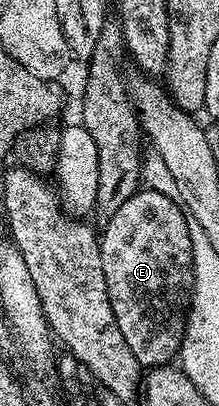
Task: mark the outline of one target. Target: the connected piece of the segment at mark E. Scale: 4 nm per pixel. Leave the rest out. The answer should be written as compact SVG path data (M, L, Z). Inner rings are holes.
M144 189L133 193L115 215L108 217L99 240L103 279L107 279L107 299L111 299L115 323L119 323L119 331L123 331L123 339L127 339L127 347L131 347L131 355L135 355L137 362L142 367L156 367L170 364L181 352L187 306L191 300L193 256L184 208L172 196L169 198L157 189Z

